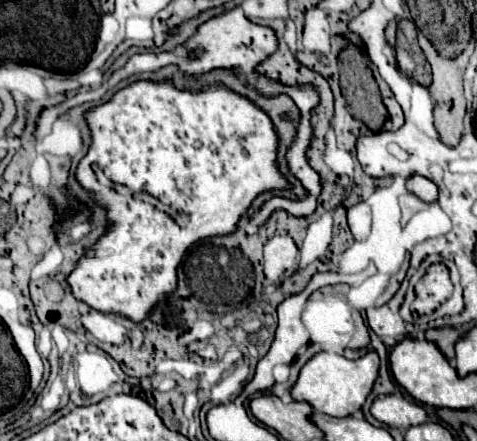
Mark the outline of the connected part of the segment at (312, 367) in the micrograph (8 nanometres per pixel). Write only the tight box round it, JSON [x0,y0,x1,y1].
[290,350,378,418]

